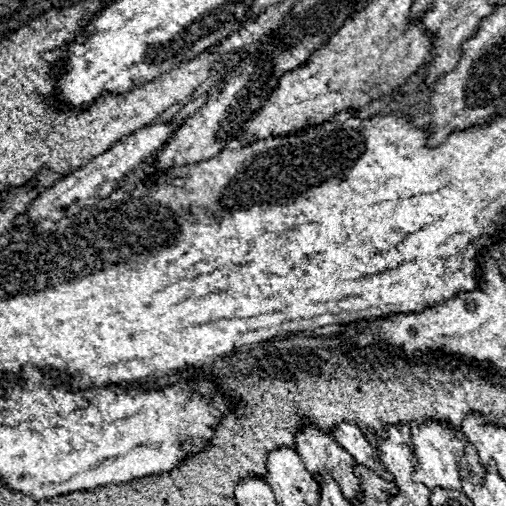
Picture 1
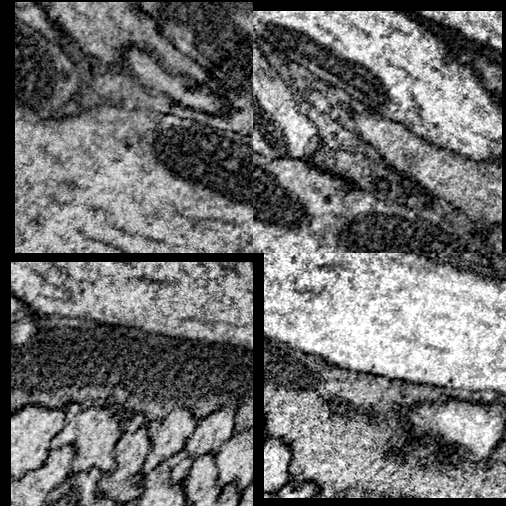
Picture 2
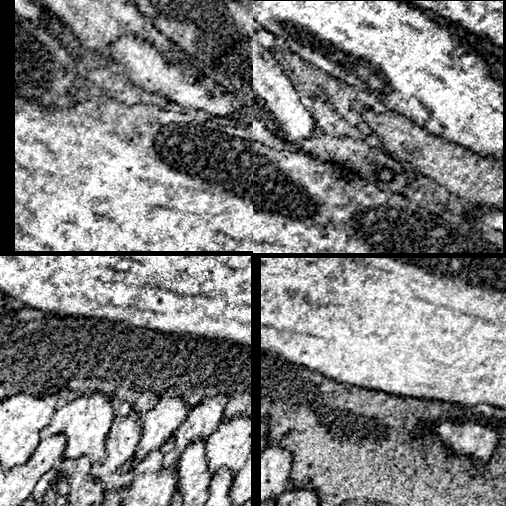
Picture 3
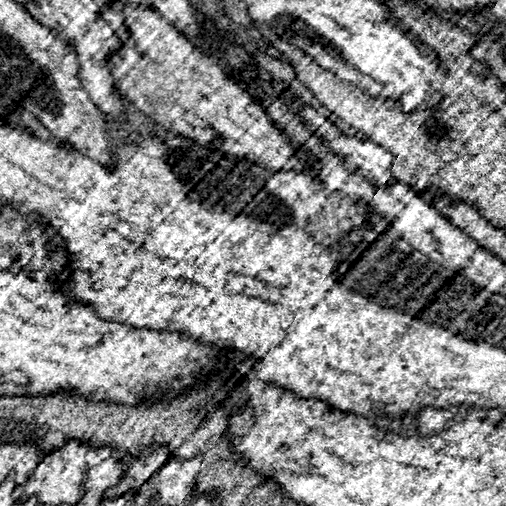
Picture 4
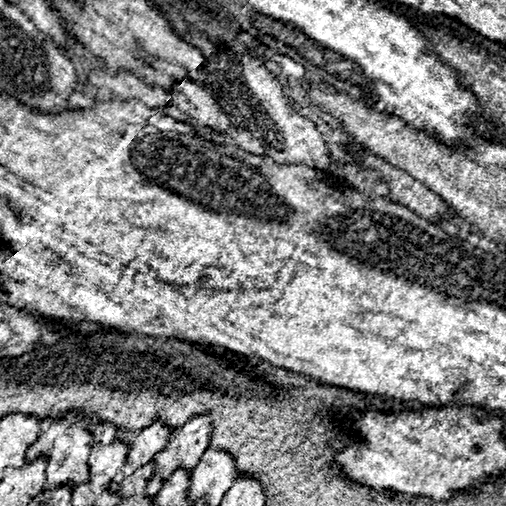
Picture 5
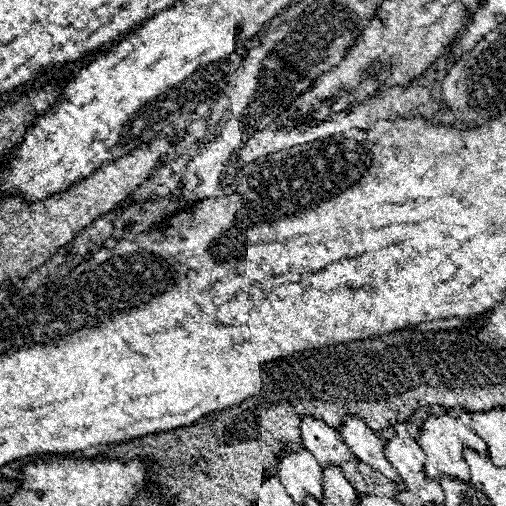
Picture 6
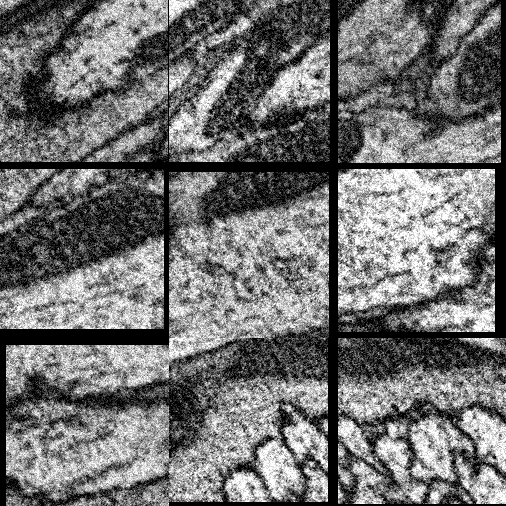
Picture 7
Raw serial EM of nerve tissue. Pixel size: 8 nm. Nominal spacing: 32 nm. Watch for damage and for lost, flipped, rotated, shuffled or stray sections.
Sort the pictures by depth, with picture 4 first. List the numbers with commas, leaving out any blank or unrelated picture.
4, 1, 7, 5, 6, 2, 3

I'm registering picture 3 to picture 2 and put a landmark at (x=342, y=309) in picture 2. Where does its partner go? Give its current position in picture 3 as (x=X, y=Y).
(x=339, y=323)

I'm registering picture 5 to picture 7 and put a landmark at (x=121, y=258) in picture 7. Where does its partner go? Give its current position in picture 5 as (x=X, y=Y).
(x=371, y=277)

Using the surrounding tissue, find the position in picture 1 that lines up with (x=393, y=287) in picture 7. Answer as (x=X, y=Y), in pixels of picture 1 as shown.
(x=404, y=293)

